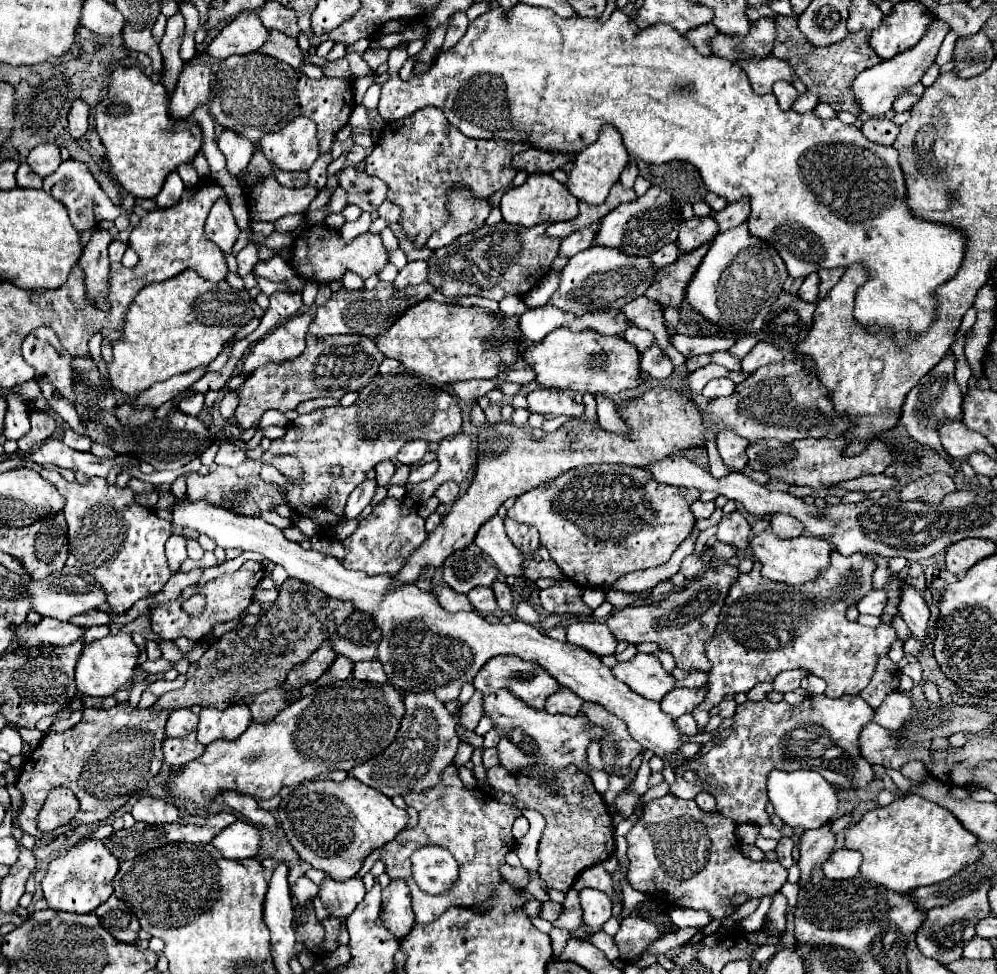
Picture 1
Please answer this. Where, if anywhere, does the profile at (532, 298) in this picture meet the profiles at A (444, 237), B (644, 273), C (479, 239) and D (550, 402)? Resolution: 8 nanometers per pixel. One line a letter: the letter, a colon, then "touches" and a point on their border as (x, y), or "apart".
A: apart
B: touches (556, 287)
C: touches (537, 284)
D: apart

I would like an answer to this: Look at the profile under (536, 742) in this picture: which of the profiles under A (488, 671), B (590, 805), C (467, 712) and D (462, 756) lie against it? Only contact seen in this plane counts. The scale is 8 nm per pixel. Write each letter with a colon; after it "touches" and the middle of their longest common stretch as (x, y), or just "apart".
A: touches (516, 697)
B: touches (545, 765)
C: touches (482, 706)
D: apart

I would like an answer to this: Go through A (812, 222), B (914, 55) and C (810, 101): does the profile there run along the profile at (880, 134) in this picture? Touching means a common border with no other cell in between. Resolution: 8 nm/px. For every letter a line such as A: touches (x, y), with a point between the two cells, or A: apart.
A: touches (872, 140)
B: touches (876, 117)
C: apart

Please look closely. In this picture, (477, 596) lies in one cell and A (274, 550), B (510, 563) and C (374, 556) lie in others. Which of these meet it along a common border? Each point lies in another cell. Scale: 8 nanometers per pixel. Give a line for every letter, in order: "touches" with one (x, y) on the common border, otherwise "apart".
A: touches (479, 613)
B: apart
C: apart

